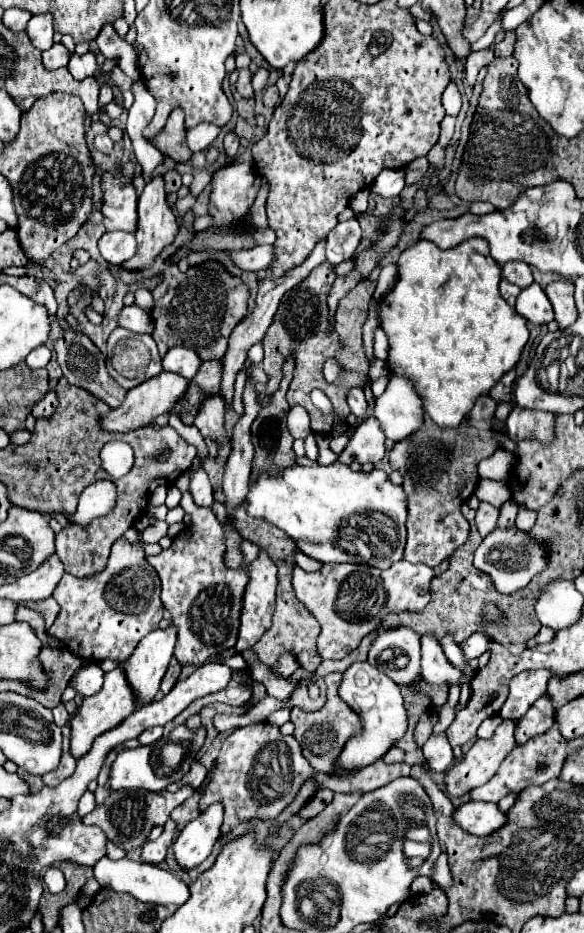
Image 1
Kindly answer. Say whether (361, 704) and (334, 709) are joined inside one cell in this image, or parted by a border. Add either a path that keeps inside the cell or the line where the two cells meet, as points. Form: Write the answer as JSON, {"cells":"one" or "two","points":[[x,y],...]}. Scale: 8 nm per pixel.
{"cells":"two","points":[[342,672],[342,681],[338,688],[339,697],[361,717],[363,732],[356,734],[347,741],[343,751],[338,756],[337,764]]}

